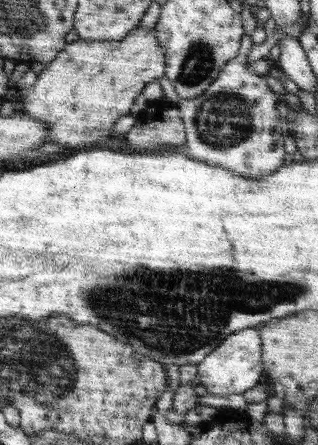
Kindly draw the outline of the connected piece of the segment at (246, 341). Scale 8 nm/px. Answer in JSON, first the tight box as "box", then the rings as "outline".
{"box":[197,327,263,396],"outline":[[[257,327],[247,328],[244,331],[233,332],[224,342],[220,343],[212,352],[198,364],[197,374],[200,375],[201,384],[208,394],[228,396],[230,394],[243,394],[246,390],[259,384],[263,371],[262,339]]]}

